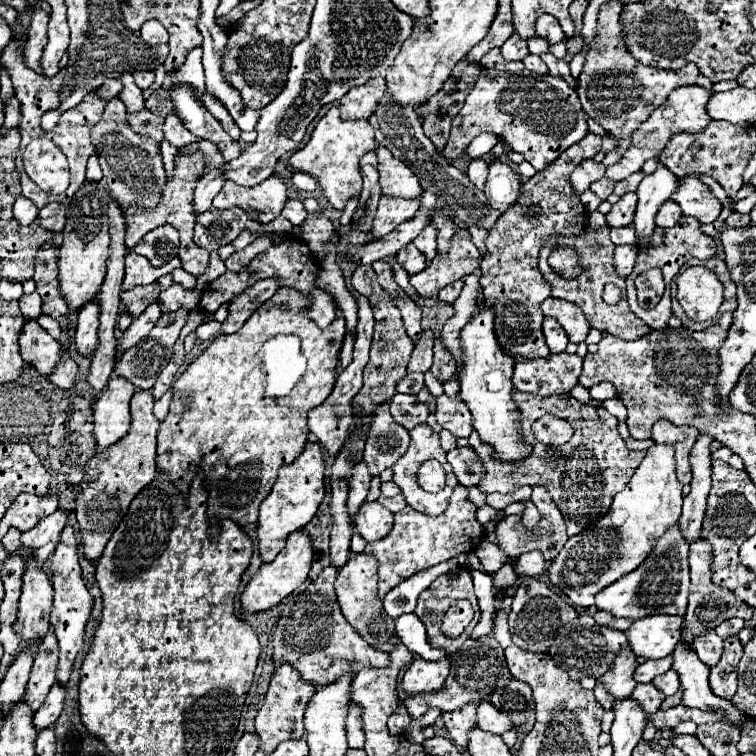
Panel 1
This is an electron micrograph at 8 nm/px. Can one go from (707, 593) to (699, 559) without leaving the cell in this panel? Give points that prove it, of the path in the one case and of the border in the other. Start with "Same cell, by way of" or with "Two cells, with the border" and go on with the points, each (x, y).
Same cell, by way of (702, 576)

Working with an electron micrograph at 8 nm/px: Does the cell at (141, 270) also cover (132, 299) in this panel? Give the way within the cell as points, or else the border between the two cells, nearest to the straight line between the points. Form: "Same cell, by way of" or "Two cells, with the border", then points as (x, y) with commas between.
Two cells, with the border (121, 291), (131, 290), (137, 288), (138, 286), (147, 286), (148, 284), (154, 282), (154, 280), (160, 278), (160, 276), (171, 273)

